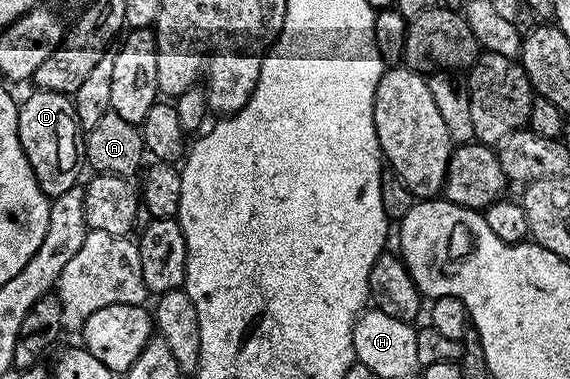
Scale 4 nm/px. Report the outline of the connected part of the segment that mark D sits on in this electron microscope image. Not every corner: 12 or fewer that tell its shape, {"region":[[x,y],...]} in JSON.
{"region":[[33,91],[19,143],[45,196],[71,191],[83,130],[68,93]]}

